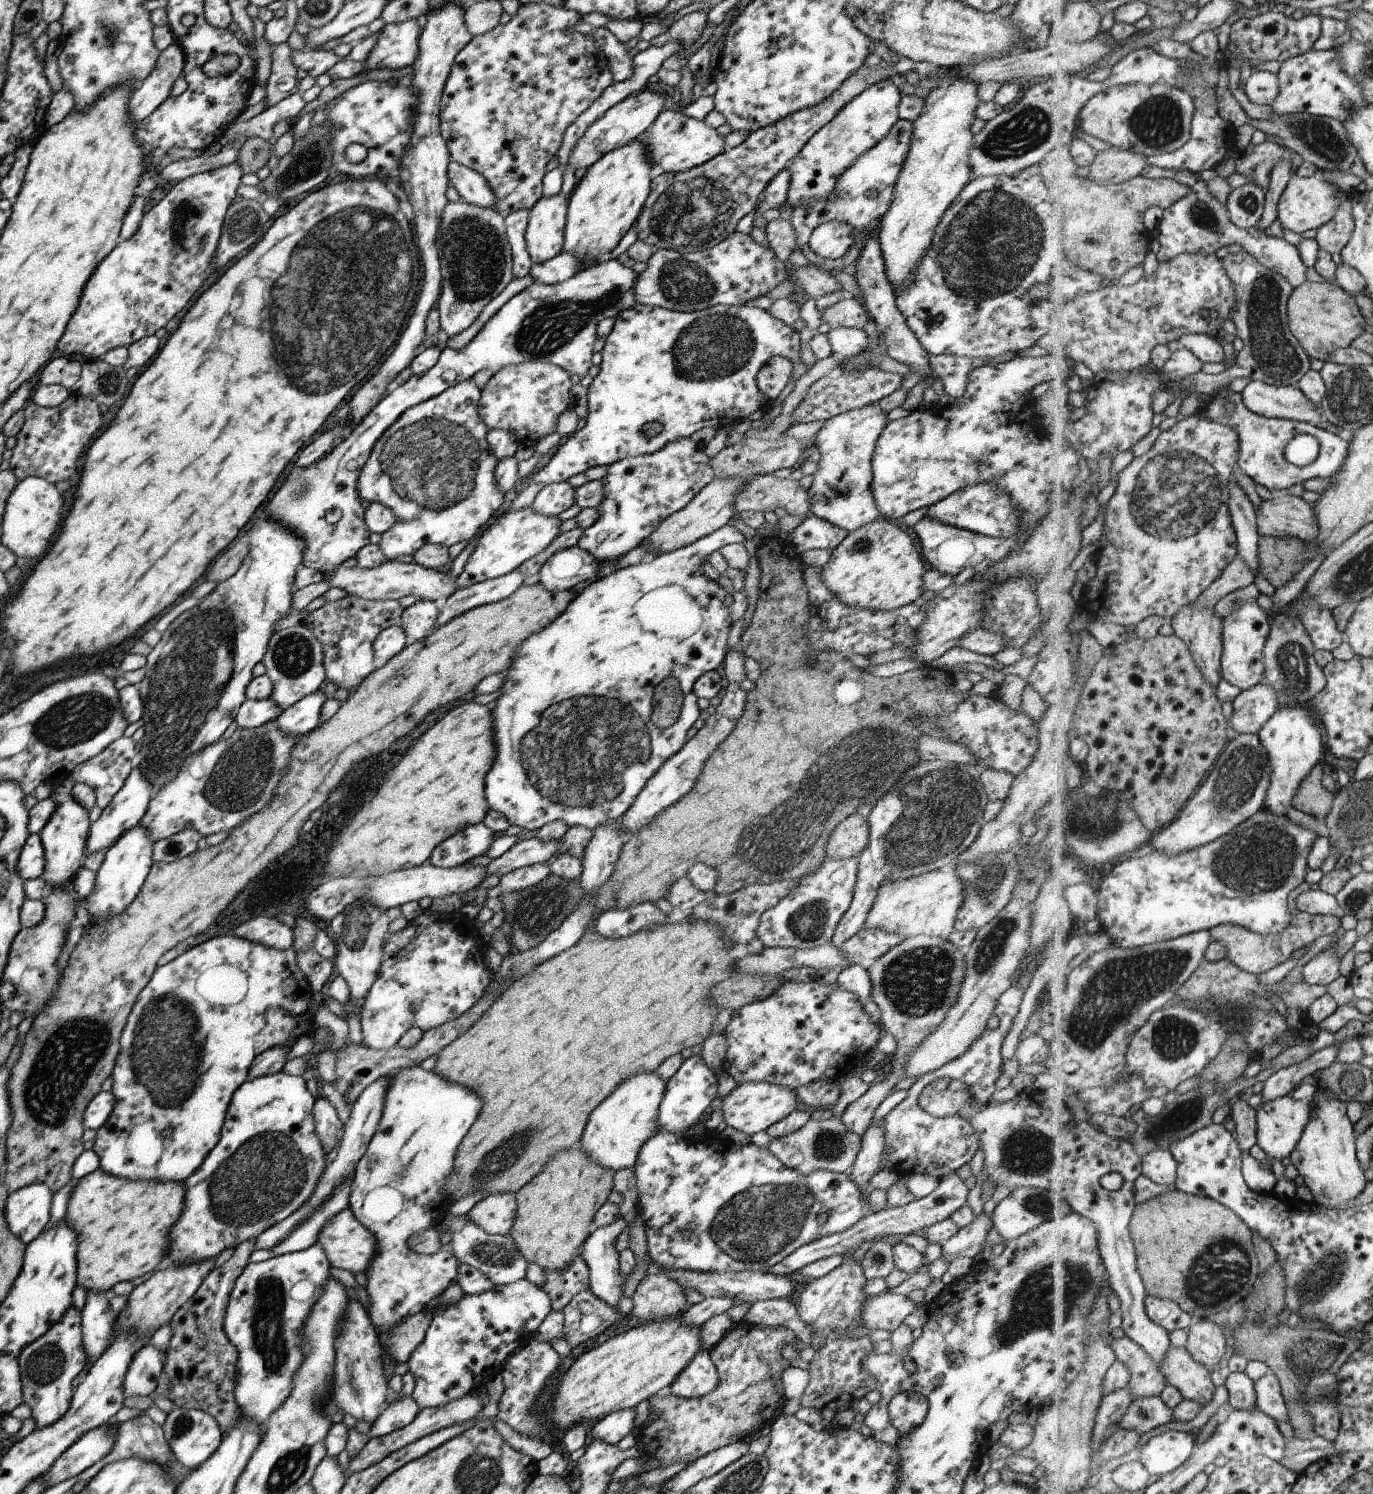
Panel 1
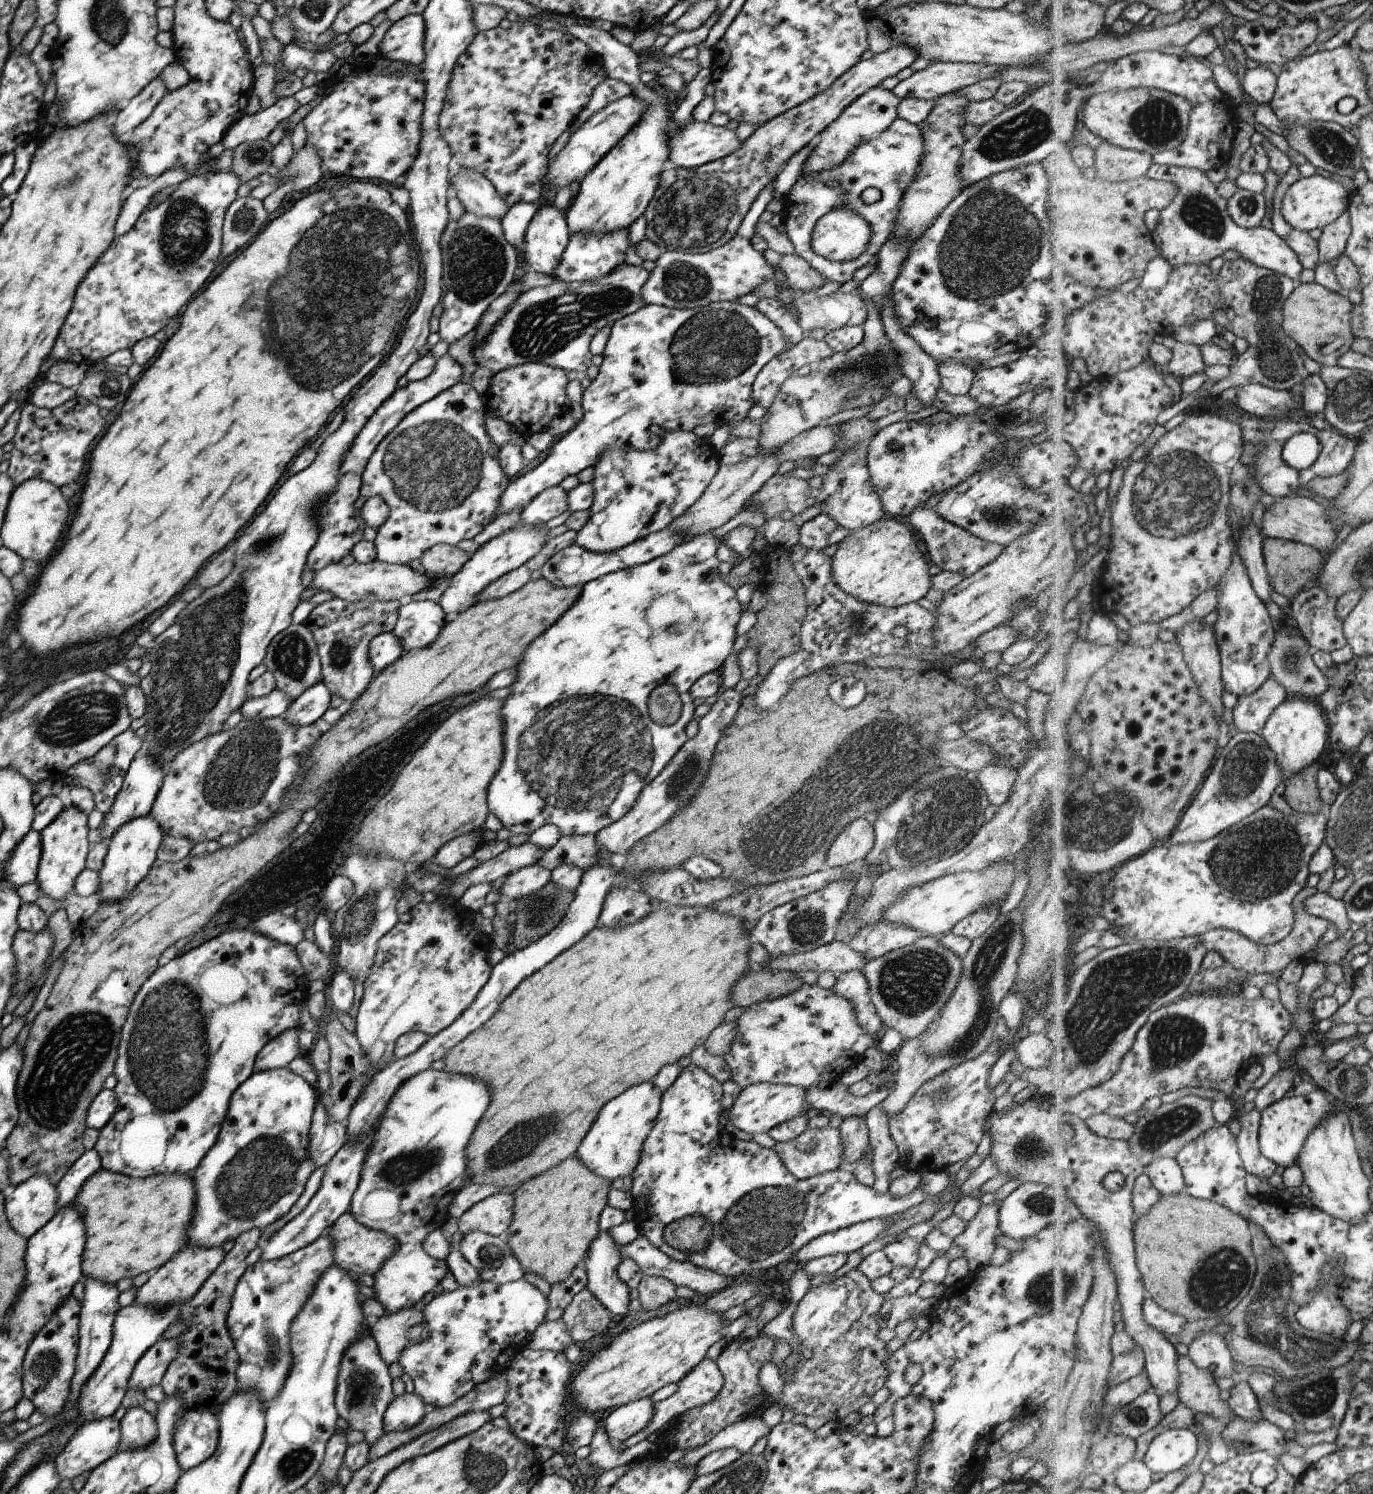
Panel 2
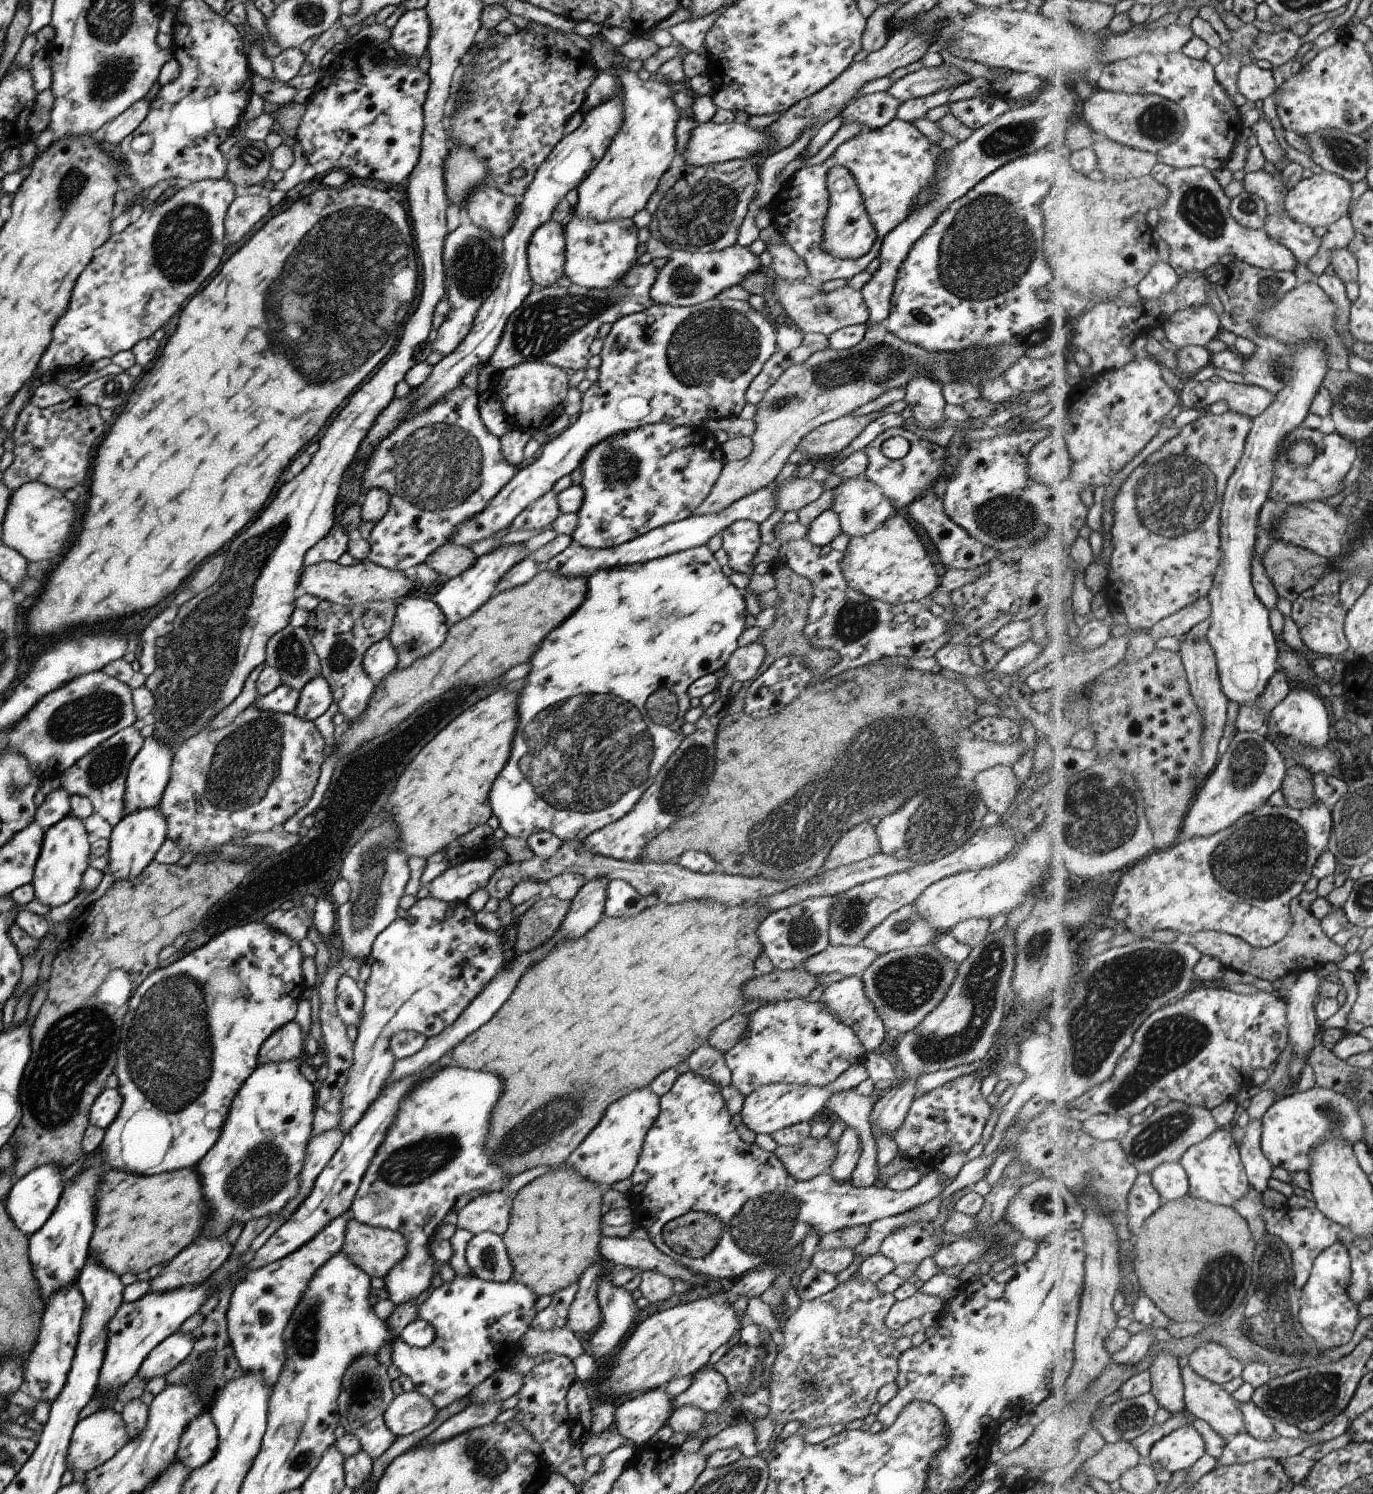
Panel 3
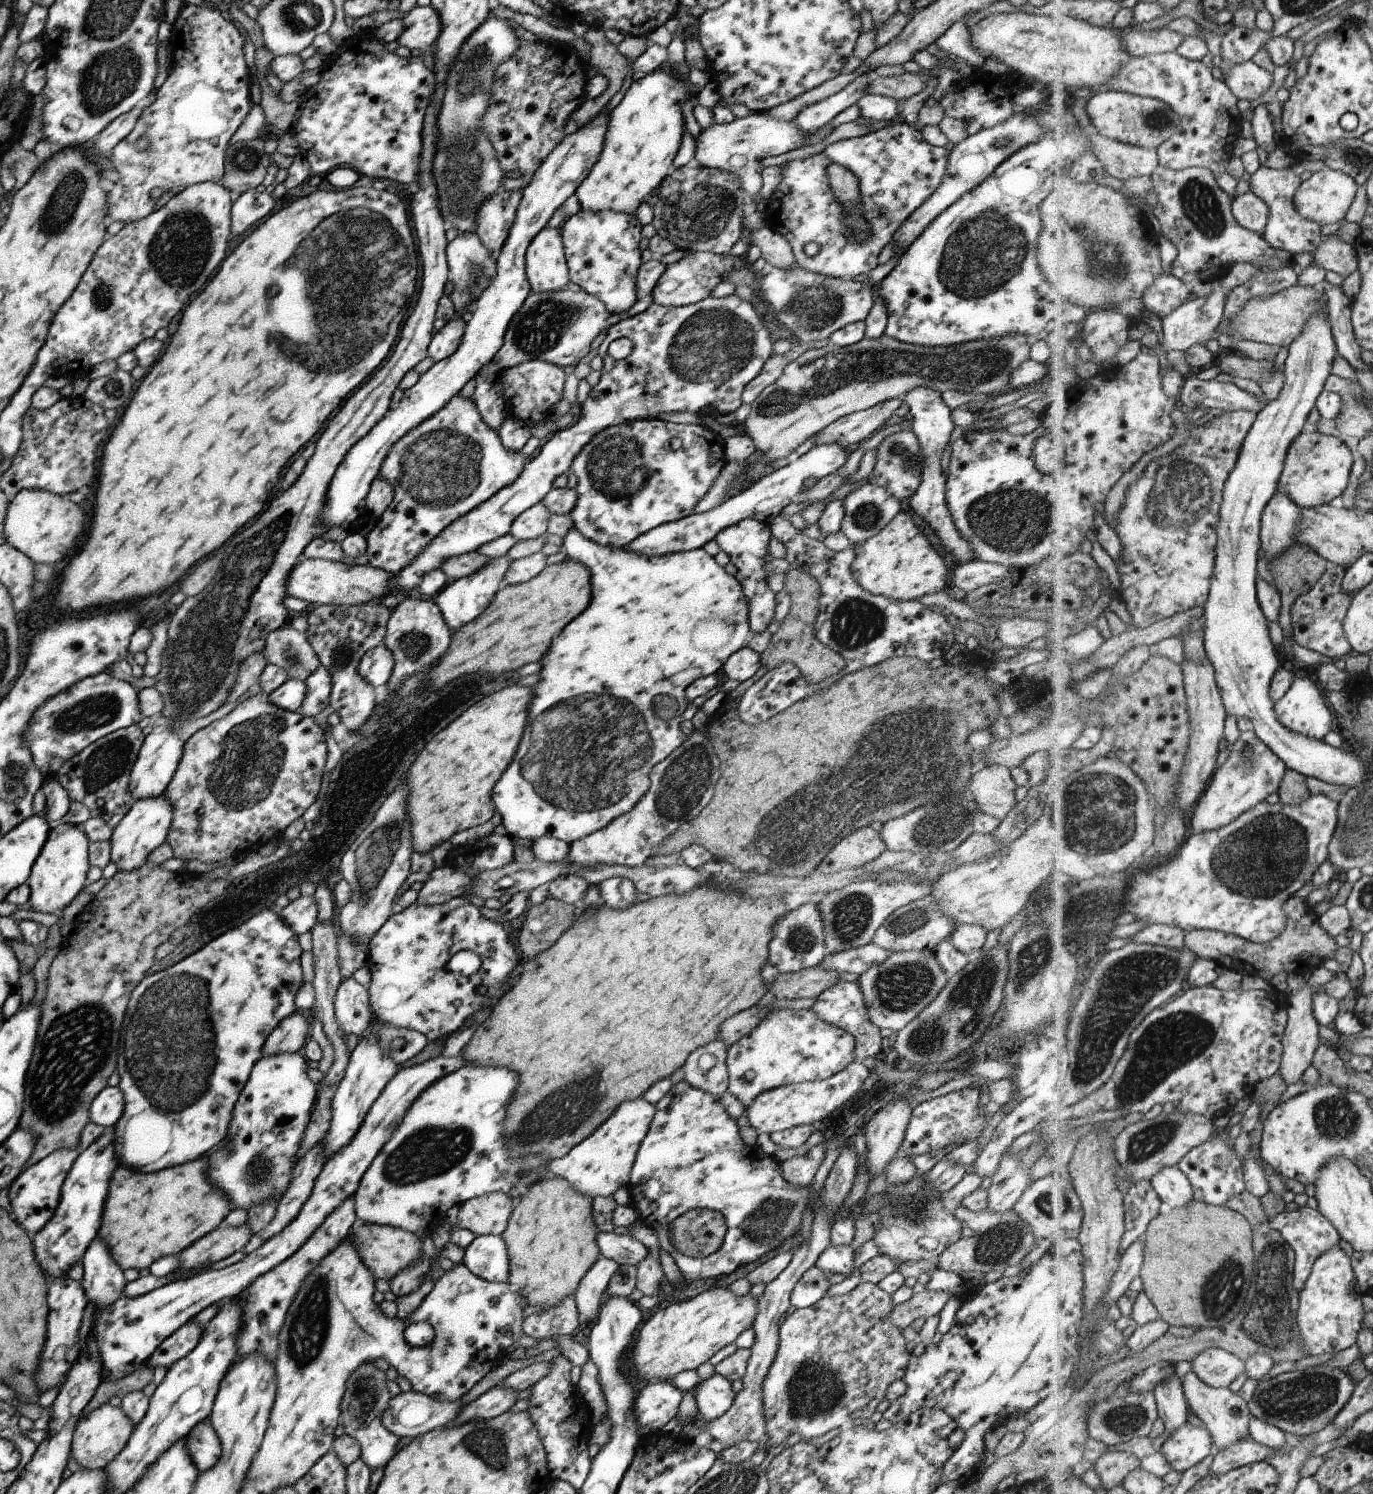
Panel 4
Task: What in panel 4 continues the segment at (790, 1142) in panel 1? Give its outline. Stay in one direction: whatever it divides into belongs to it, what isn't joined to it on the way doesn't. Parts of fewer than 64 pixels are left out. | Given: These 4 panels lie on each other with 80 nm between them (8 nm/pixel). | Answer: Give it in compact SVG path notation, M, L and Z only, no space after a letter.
M822 1144L809 1148L805 1155L792 1156L780 1163L782 1177L794 1187L805 1187L810 1184L811 1178L824 1158Z

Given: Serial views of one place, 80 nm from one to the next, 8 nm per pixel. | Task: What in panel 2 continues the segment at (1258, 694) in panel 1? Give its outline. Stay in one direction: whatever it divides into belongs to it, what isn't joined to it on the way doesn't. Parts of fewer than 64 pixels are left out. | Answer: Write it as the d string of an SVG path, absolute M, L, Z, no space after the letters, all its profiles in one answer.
M1269 677L1255 693L1238 697L1233 708L1233 724L1241 733L1260 733L1273 711L1287 700L1285 687Z

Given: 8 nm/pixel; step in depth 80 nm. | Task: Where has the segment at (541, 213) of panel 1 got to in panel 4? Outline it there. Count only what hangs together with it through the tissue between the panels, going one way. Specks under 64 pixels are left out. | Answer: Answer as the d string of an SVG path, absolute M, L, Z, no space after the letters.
M545 225L531 239L524 252L524 273L531 292L571 286L559 227Z

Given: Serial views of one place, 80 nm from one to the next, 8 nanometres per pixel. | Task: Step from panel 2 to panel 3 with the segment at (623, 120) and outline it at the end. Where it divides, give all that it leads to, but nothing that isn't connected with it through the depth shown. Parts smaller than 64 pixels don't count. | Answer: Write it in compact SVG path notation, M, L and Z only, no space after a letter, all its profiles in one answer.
M617 94L604 103L589 109L573 132L561 137L548 157L537 167L531 184L519 199L519 214L513 220L510 229L502 236L502 261L504 271L499 284L478 306L470 331L448 355L443 356L432 366L426 379L415 387L416 400L412 408L403 418L414 415L417 411L432 405L442 394L459 385L464 374L477 364L486 364L494 346L498 344L504 322L510 320L510 314L523 302L526 294L533 288L528 273L526 248L530 234L551 216L553 207L569 190L576 186L589 174L590 170L601 160L613 137L619 131L624 117L624 98Z

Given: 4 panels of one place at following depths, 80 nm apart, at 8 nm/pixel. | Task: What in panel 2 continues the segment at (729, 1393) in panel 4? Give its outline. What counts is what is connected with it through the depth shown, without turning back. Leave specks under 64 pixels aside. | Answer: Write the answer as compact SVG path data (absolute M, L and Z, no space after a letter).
M703 1357L692 1368L691 1372L687 1373L682 1380L678 1380L676 1382L677 1389L671 1396L652 1404L654 1413L648 1420L648 1423L643 1426L639 1432L635 1432L635 1434L632 1434L629 1438L626 1438L622 1442L625 1444L626 1448L632 1447L639 1441L646 1439L649 1434L653 1432L657 1433L659 1430L663 1429L670 1421L679 1417L683 1411L686 1411L687 1409L699 1408L700 1405L708 1403L720 1391L722 1382L723 1379L717 1365L710 1359Z

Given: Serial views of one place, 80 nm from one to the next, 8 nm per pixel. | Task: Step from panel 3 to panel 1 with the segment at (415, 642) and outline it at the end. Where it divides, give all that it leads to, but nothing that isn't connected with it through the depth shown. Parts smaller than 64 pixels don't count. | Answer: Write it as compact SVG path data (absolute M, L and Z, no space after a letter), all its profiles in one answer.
M423 599L403 609L399 617L399 625L406 634L407 645L428 637L428 634L435 628L437 613L438 610L433 601Z

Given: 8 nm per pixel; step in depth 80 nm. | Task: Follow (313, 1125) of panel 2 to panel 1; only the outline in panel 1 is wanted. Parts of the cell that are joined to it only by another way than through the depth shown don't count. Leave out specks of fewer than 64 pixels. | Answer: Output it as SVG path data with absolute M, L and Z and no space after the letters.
M319 1093L315 1095L312 1106L312 1119L314 1131L320 1138L320 1143L327 1155L336 1142L341 1142L343 1125L337 1119L333 1106Z

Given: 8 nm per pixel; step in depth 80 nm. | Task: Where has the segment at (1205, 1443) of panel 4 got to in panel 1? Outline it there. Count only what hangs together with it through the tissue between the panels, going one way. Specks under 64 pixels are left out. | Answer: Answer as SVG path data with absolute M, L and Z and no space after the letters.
M1167 1430L1152 1436L1152 1439L1142 1446L1139 1460L1150 1474L1161 1477L1172 1473L1192 1457L1196 1448L1195 1438L1188 1430Z

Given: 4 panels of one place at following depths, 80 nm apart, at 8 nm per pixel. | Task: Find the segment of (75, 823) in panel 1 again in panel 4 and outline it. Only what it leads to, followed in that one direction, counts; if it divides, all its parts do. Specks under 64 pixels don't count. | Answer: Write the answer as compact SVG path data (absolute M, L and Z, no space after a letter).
M61 821L50 828L44 845L41 847L33 866L30 868L28 880L29 902L33 911L60 914L86 885L88 864L88 840L81 826Z

